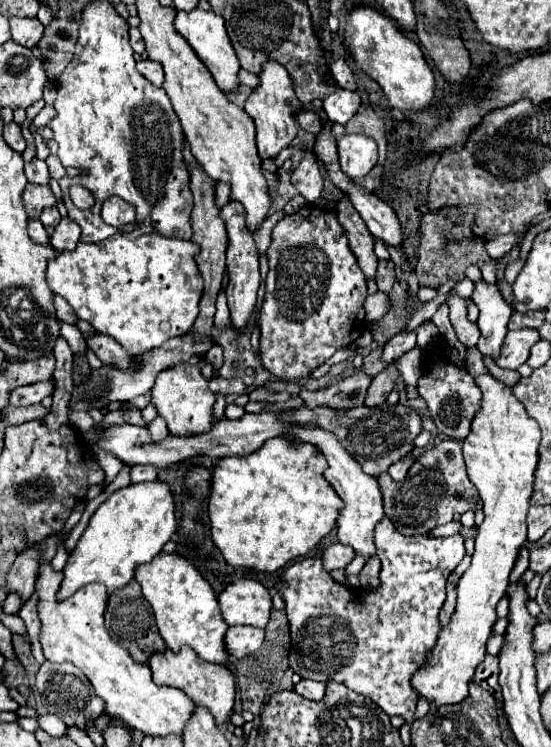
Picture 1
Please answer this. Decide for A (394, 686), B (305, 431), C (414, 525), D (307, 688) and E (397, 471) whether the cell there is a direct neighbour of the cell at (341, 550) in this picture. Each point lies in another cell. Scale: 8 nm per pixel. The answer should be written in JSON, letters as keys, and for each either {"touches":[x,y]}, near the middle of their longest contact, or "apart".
{"A":{"touches":[323,565]},"B":{"touches":[348,545]},"C":"apart","D":"apart","E":"apart"}

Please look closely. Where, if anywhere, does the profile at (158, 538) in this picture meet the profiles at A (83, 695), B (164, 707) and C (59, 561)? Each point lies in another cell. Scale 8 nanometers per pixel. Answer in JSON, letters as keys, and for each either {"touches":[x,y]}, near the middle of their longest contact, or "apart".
{"A":"apart","B":{"touches":[79,587]},"C":{"touches":[66,562]}}

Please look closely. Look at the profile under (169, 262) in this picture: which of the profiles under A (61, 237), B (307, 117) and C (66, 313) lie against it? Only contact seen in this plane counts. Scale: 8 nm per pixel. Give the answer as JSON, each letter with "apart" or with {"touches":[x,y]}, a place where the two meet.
{"A":{"touches":[71,249]},"B":"apart","C":{"touches":[69,305]}}

